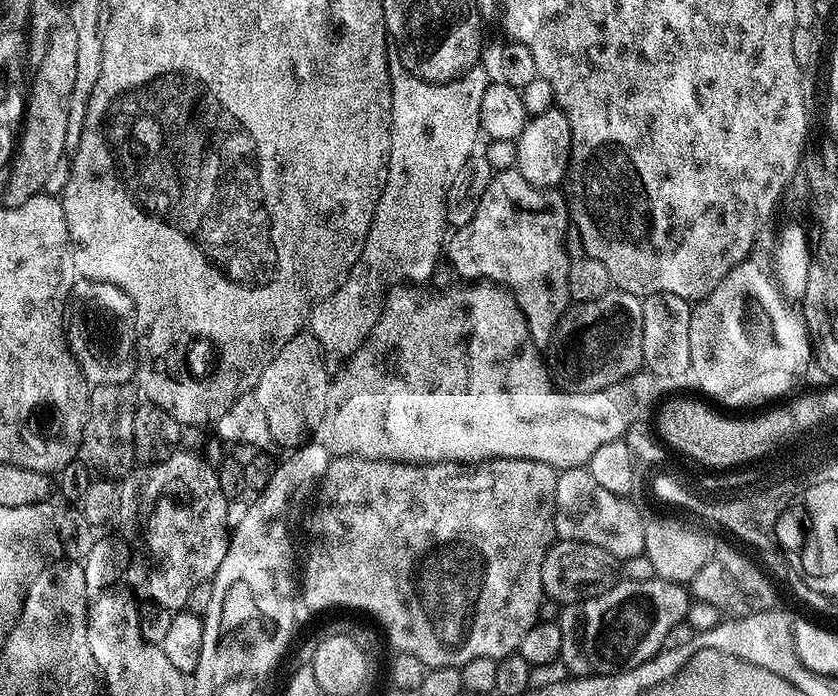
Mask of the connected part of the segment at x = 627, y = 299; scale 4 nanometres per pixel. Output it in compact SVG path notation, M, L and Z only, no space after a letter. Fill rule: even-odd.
M610 290L600 298L569 303L552 332L552 357L546 360L553 381L565 392L593 392L641 371L644 359L640 301L641 297L629 292Z

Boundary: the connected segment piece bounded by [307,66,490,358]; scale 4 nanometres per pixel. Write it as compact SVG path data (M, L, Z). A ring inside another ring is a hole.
M482 66L471 68L446 84L426 84L403 70L391 73L388 171L384 174L384 189L380 192L362 254L338 290L319 300L308 315L307 327L316 335L325 353L332 355L333 352L339 358L351 355L380 317L389 288L401 282L430 281L435 264L442 260L442 249L446 244L446 194L458 170L462 170L477 151L482 94L486 94L489 83Z

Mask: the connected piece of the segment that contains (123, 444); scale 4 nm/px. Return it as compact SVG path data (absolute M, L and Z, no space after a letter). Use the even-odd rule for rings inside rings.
M132 382L97 384L89 391L88 417L80 443L80 456L93 473L104 478L123 478L137 467L134 450L134 414L141 403L141 393Z

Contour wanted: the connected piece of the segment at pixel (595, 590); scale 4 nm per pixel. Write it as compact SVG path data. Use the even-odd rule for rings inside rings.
M557 539L542 562L544 595L561 606L580 604L613 588L618 583L621 572L616 556L602 550L602 546L594 546L589 540L578 542Z

